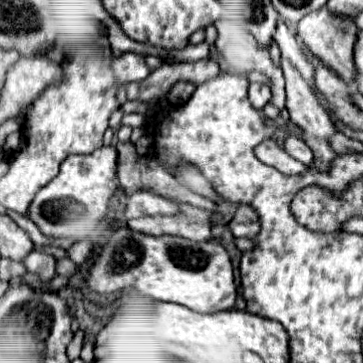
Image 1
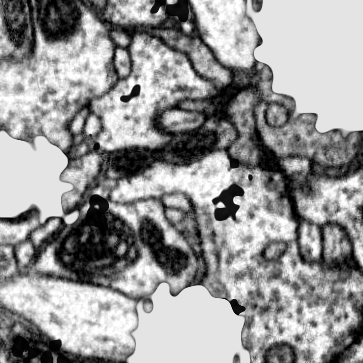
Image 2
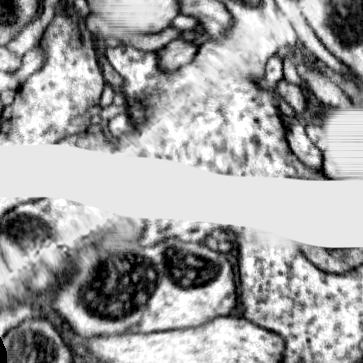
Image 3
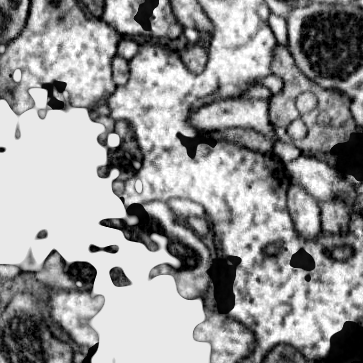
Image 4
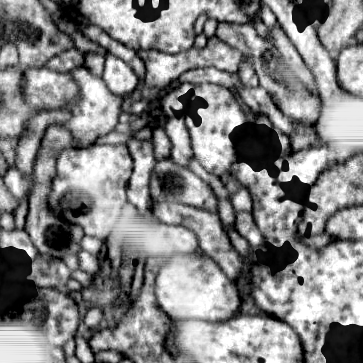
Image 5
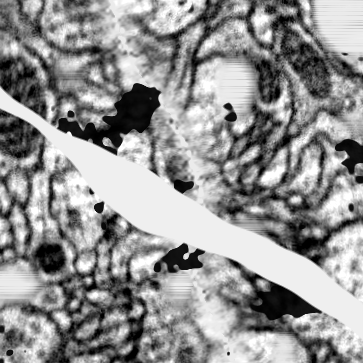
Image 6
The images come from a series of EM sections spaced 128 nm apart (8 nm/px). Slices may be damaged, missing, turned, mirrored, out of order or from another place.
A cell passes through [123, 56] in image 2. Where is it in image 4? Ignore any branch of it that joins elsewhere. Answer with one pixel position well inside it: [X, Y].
[120, 71]

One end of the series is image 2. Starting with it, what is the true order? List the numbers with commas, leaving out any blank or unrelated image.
2, 4, 3, 1, 5, 6

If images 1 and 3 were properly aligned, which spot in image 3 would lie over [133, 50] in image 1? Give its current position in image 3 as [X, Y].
[111, 44]

